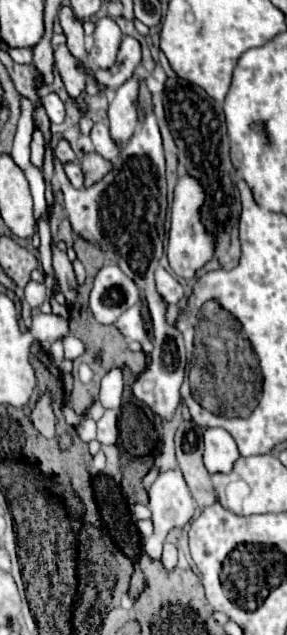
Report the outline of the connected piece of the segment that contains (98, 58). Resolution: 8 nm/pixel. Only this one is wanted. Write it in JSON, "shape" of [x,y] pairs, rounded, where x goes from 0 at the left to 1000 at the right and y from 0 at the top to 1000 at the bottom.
{"shape":[[[355,28],[334,35],[328,47],[328,66],[307,79],[314,94],[341,107],[390,107],[404,101],[404,85],[425,66],[425,50],[411,38],[383,28]]]}

